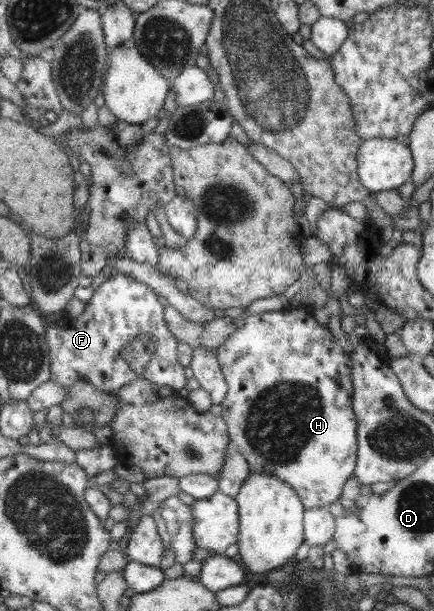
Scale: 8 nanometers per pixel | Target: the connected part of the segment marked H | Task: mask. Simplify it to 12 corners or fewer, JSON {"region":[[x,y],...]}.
{"region":[[311,306],[215,349],[250,473],[305,509],[357,461],[352,359]]}

